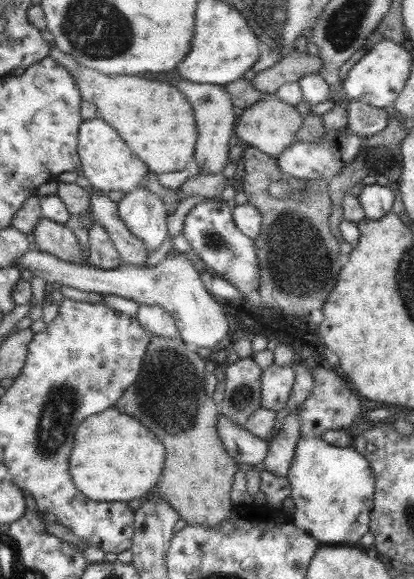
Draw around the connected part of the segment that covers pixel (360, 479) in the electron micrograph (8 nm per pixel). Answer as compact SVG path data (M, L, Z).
M301 436L285 480L293 489L290 497L291 501L295 503L295 509L290 515L291 520L301 529L307 530L322 545L353 545L360 537L369 532L375 480L369 461L352 446L335 447L323 441L322 436Z

